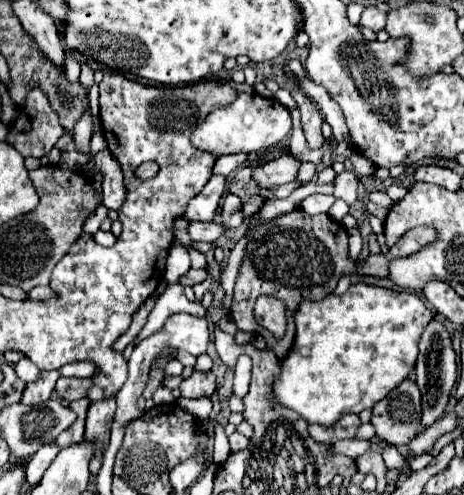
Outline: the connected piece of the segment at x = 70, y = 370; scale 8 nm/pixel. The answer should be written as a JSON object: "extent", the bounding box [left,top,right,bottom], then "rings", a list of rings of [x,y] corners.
{"extent":[59,360,97,378],"rings":[[[81,360],[81,362],[71,362],[63,368],[59,368],[59,372],[63,376],[75,376],[75,378],[91,378],[97,374],[97,366],[89,360]]]}

